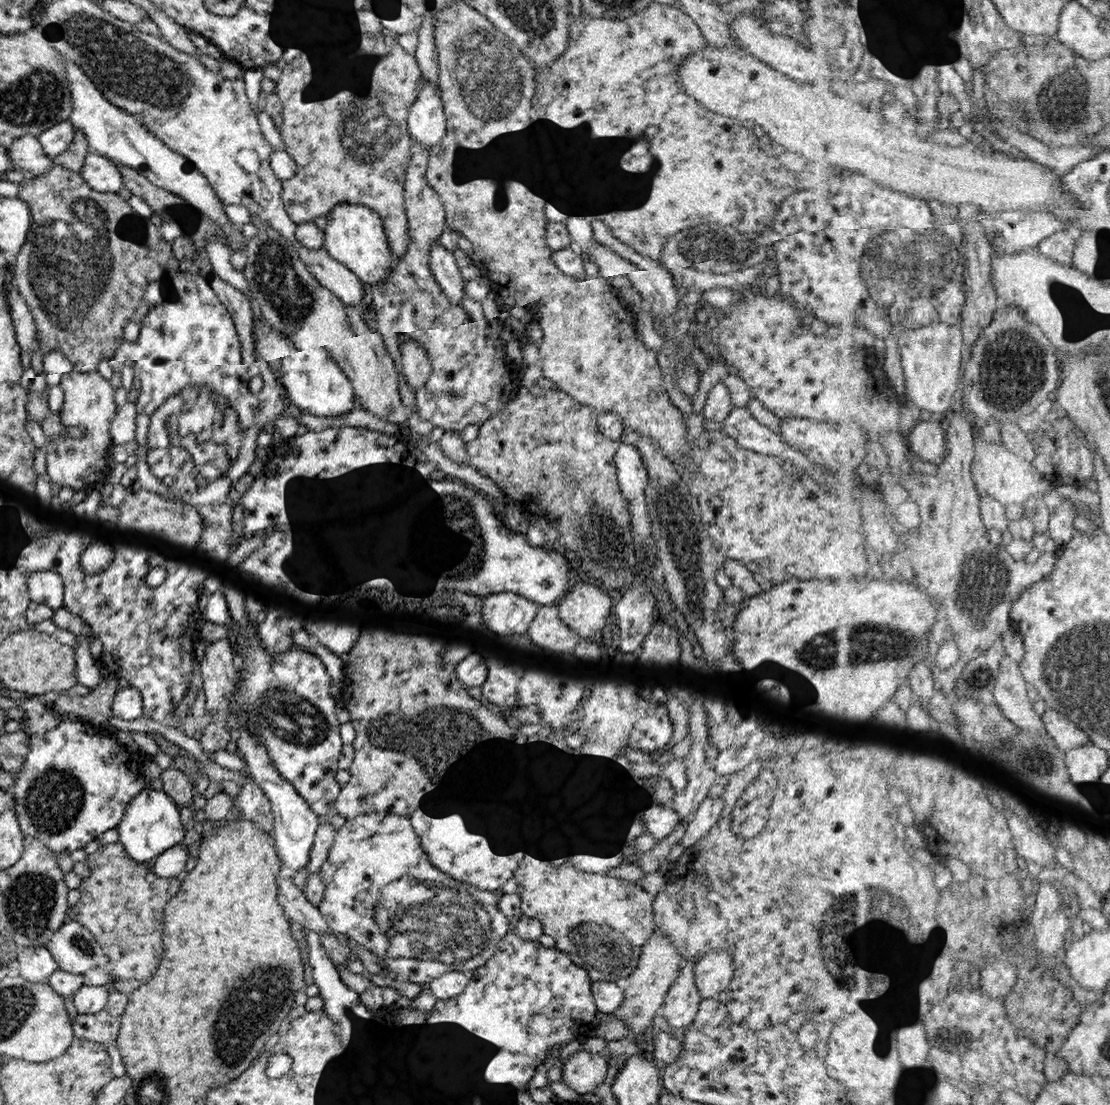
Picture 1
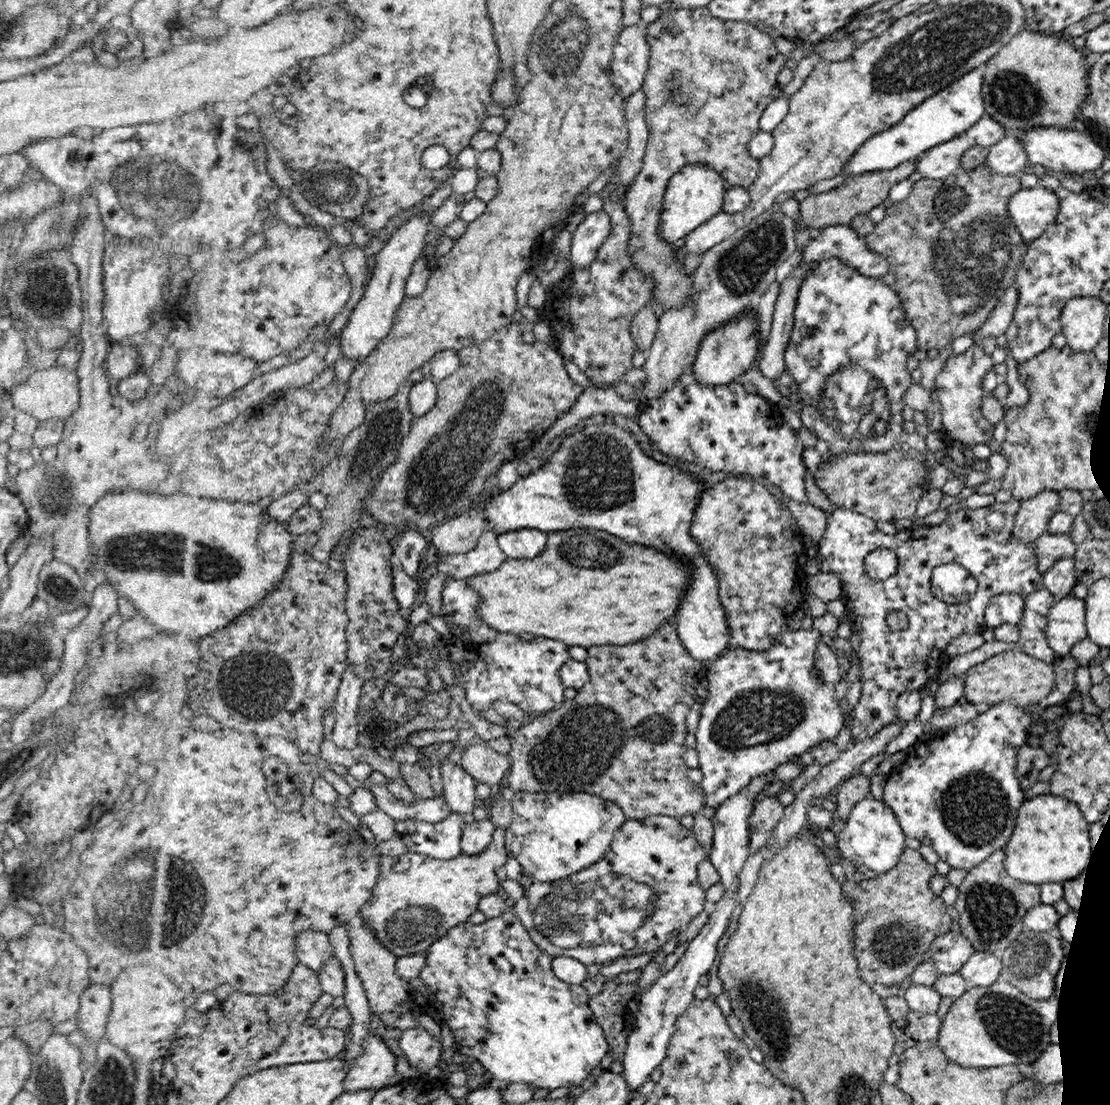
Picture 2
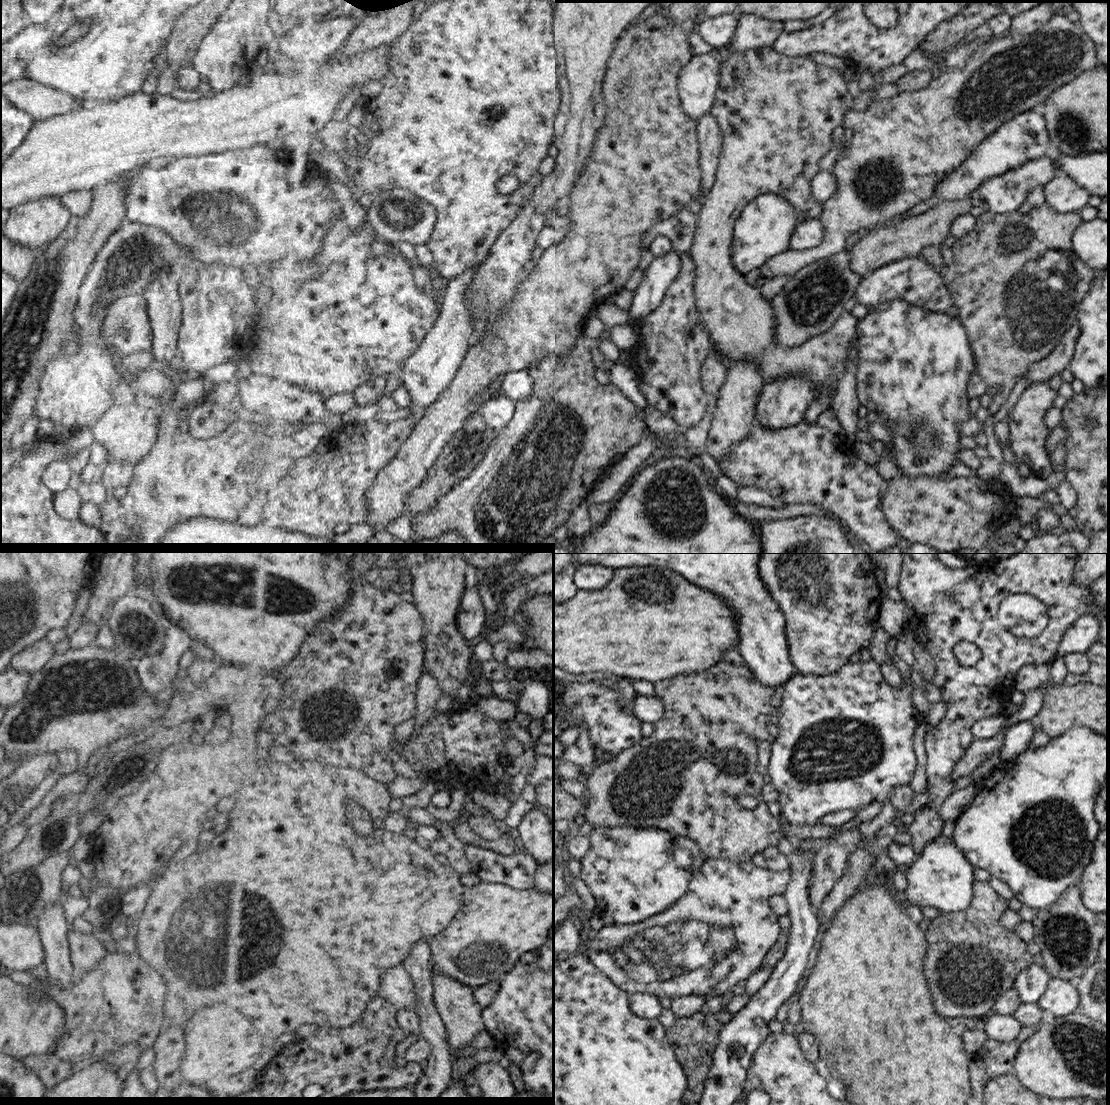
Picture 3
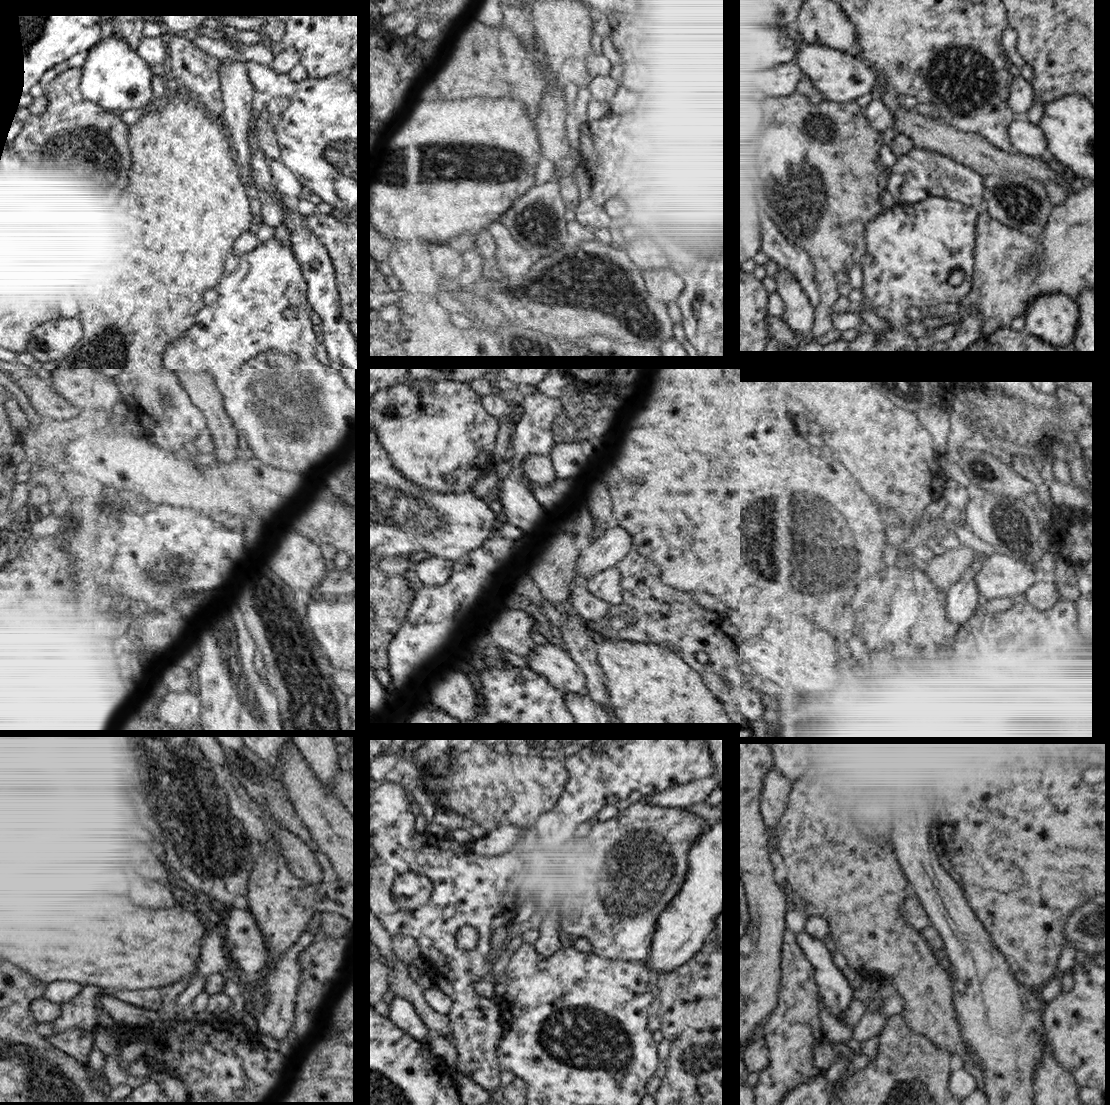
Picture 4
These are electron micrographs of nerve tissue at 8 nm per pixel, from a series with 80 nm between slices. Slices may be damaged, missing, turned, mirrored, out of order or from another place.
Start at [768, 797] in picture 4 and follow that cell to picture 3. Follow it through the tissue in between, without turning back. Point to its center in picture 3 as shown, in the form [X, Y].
[709, 133]

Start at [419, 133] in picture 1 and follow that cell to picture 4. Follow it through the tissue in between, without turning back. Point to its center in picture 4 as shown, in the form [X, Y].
[791, 755]

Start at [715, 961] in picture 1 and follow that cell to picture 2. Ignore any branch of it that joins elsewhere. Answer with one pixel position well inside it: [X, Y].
[311, 949]

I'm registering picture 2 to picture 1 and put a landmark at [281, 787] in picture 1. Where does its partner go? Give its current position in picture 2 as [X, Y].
[749, 788]

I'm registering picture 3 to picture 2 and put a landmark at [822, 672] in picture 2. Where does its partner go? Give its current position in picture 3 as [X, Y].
[893, 707]

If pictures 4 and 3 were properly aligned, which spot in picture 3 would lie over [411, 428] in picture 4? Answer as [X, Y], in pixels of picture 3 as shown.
[663, 872]

